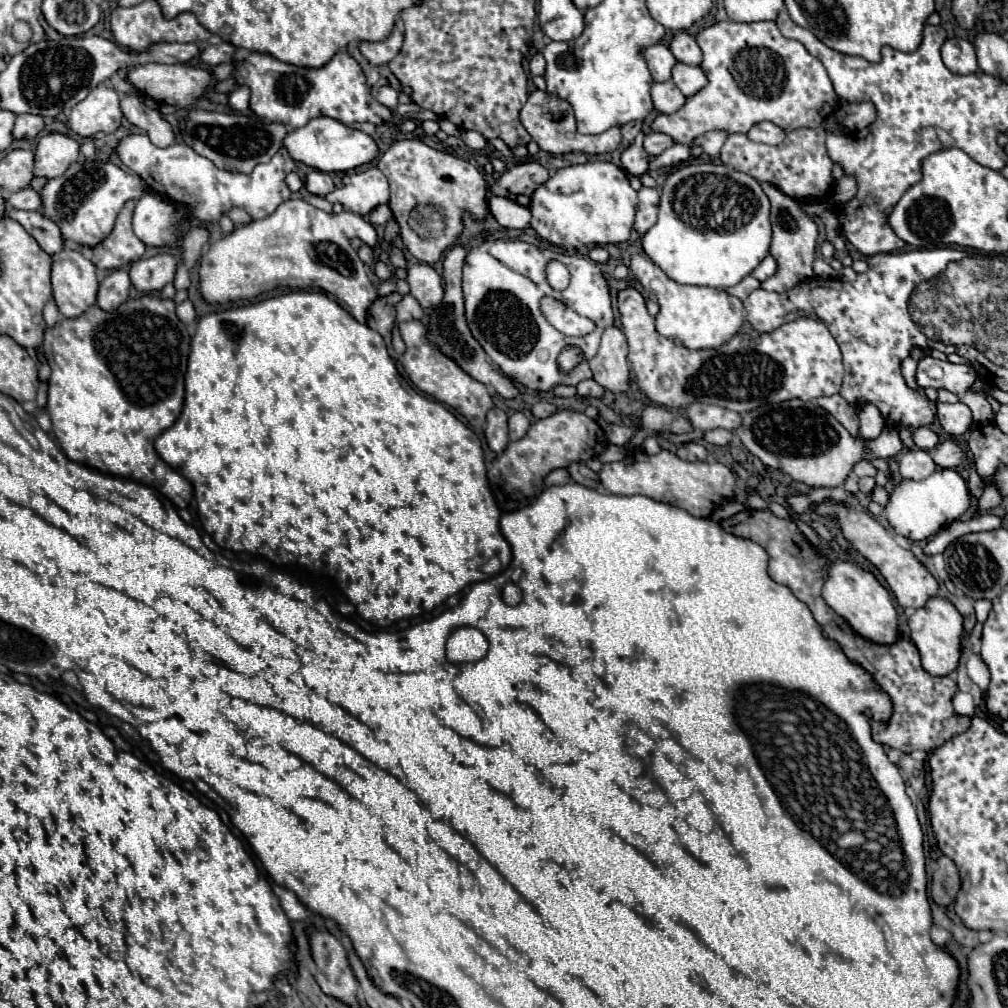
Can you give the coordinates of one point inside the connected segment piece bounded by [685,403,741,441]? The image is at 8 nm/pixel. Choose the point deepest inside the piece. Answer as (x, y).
(704, 417)

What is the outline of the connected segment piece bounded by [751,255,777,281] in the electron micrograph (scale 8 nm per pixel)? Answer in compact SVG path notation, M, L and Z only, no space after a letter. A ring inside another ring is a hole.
M767 255L763 261L761 261L761 265L751 273L755 279L759 279L759 281L765 281L765 279L769 279L769 277L773 277L773 273L777 271L777 261L771 257L771 255Z

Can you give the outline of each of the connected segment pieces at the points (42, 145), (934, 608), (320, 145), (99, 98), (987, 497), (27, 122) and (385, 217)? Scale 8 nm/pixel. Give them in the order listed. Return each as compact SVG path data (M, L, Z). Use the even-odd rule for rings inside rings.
M43 135L35 149L35 175L47 179L63 175L65 169L79 159L79 147L81 143L67 135Z
M933 597L927 601L925 607L917 609L915 615L909 619L909 629L911 629L911 641L917 645L921 653L921 663L923 669L931 675L945 677L953 673L959 665L961 657L961 637L963 637L963 617L955 609L953 603L943 601L941 597Z
M331 117L311 119L305 127L291 131L285 137L283 145L287 147L289 155L295 161L301 161L301 163L315 167L319 171L325 171L325 173L347 173L355 167L371 163L379 153L379 147L373 141L373 137L369 137L363 131L357 131L353 127L347 127L347 125L343 125Z
M101 83L71 109L67 123L77 135L93 137L95 133L113 133L121 121L119 95Z
M987 485L985 491L983 491L983 495L981 495L981 499L979 499L979 511L997 507L1001 503L1001 499L1003 499L1003 495L999 493L999 489L993 487L993 485Z
M17 115L13 137L15 139L33 139L43 129L43 117L41 115Z
M379 205L377 209L371 211L369 217L371 217L371 223L373 223L373 225L385 225L385 223L391 219L391 211L389 211L387 205Z

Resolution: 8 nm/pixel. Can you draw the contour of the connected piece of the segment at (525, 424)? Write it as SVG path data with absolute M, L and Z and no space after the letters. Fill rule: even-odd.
M513 413L509 417L509 439L517 441L521 439L529 429L529 419L523 413Z

